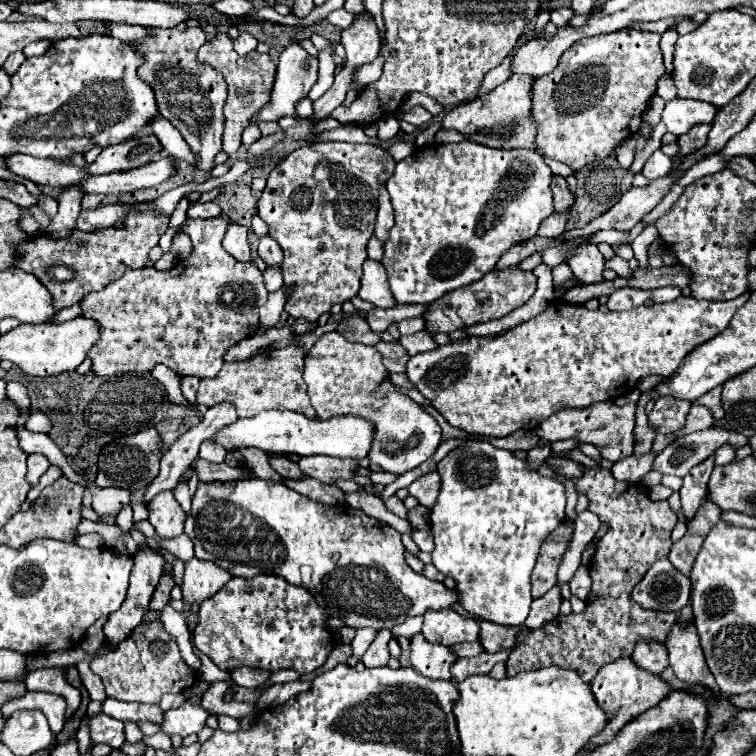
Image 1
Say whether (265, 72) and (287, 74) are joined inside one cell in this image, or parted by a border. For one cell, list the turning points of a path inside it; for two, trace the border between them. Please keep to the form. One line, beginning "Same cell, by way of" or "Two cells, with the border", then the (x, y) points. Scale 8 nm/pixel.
Two cells, with the border (251, 123), (253, 121), (253, 118), (271, 101), (272, 89), (275, 83), (277, 73), (277, 65)

